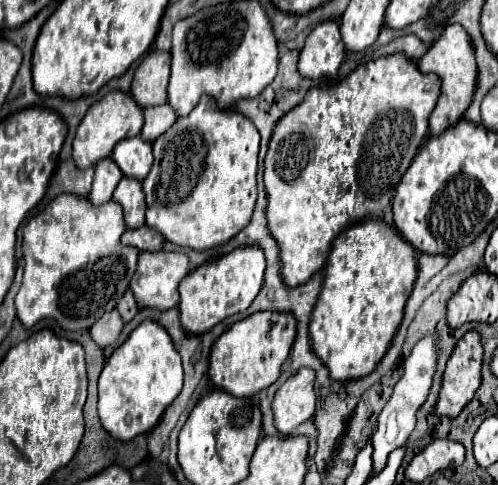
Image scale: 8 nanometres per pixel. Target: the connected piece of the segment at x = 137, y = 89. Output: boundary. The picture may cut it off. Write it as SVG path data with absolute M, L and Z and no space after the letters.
M148 51L142 63L134 71L132 97L140 107L164 105L168 93L170 77L170 53L168 51Z

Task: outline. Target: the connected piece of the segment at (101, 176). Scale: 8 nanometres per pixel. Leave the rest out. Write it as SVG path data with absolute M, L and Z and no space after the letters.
M112 157L98 161L94 171L96 173L94 173L94 183L92 183L92 191L90 191L90 201L94 205L102 205L112 199L112 193L122 179L122 171L112 161Z

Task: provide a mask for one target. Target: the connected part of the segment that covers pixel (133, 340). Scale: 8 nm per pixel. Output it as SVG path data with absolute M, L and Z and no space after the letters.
M146 319L128 339L106 359L98 379L98 415L102 427L120 441L130 441L136 435L156 427L162 413L178 397L182 389L182 361L172 345L172 337L162 325Z

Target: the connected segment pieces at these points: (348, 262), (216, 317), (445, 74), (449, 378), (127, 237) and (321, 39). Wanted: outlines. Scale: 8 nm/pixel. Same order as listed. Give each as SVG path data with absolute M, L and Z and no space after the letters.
M366 219L350 225L344 233L340 233L334 239L326 265L322 293L312 311L310 323L312 349L328 367L330 377L334 381L360 379L376 369L376 365L388 351L396 329L400 327L404 305L412 293L414 281L416 281L416 251L388 223L382 223L378 219Z
M236 247L232 253L204 263L188 273L180 283L180 321L192 335L208 333L214 325L230 315L242 313L250 307L264 285L266 259L260 247Z
M448 25L444 33L432 43L432 47L426 51L426 55L418 63L422 73L436 73L442 81L442 95L430 115L430 135L440 135L448 125L454 125L462 119L464 111L468 109L472 95L476 91L476 61L474 61L474 49L472 41L462 25Z
M468 331L458 343L446 365L440 399L434 407L436 415L456 417L474 397L482 383L482 337L476 331Z
M148 225L140 227L140 229L126 229L122 235L122 245L130 245L136 247L138 251L160 251L164 243L164 237L150 229Z
M324 21L316 25L306 37L298 71L308 79L336 77L344 59L344 51L346 49L340 37L340 25L336 21Z

